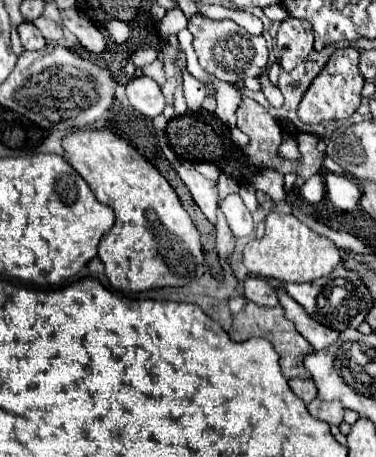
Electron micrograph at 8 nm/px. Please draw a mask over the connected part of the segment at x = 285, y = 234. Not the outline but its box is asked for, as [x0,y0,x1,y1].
[244,213,340,283]

